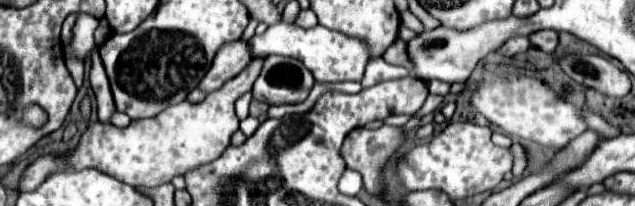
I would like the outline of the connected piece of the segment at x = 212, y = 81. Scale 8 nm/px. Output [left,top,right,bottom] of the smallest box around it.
[198,41,252,93]

